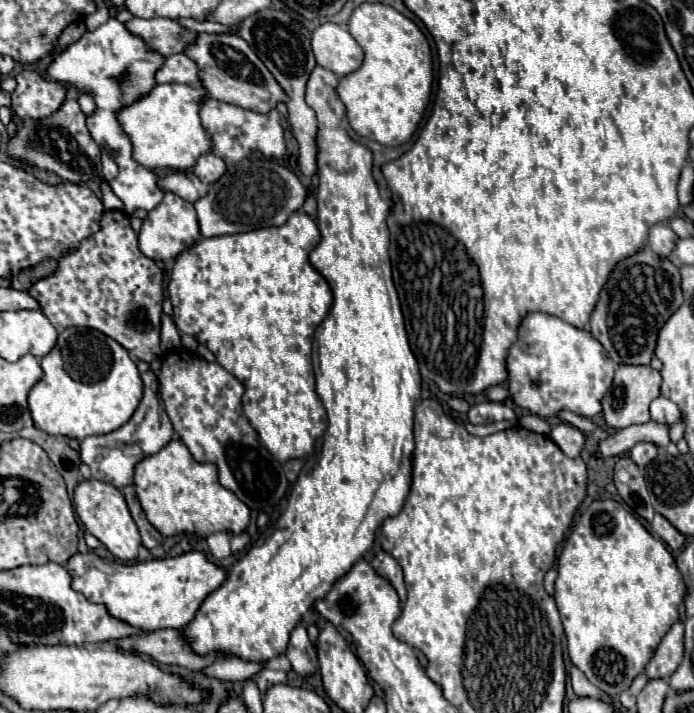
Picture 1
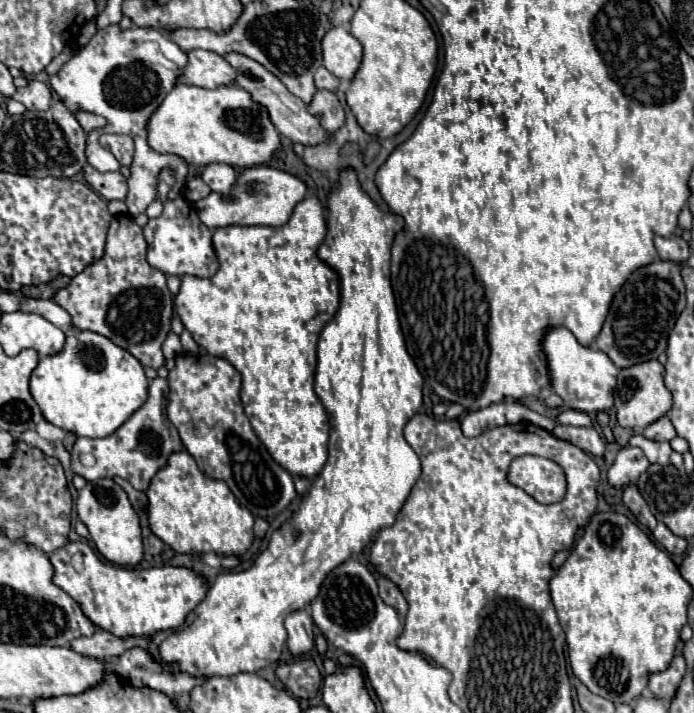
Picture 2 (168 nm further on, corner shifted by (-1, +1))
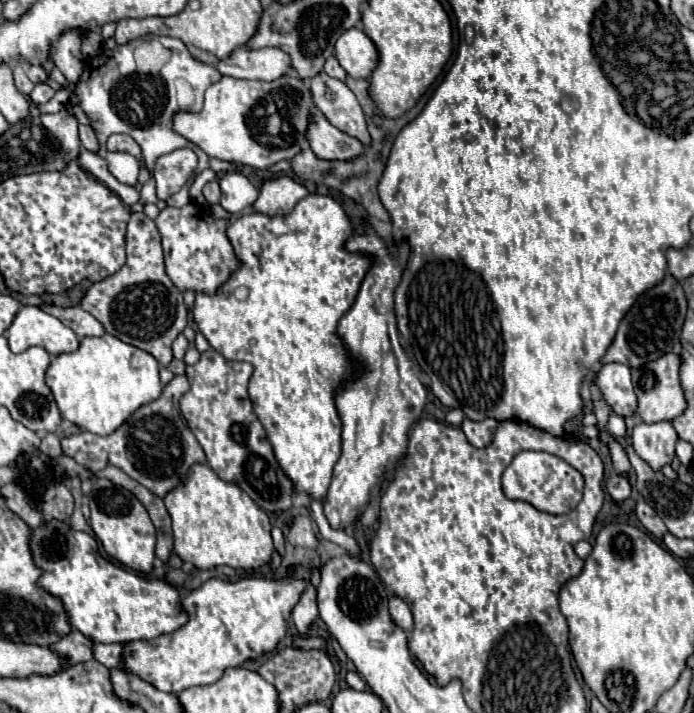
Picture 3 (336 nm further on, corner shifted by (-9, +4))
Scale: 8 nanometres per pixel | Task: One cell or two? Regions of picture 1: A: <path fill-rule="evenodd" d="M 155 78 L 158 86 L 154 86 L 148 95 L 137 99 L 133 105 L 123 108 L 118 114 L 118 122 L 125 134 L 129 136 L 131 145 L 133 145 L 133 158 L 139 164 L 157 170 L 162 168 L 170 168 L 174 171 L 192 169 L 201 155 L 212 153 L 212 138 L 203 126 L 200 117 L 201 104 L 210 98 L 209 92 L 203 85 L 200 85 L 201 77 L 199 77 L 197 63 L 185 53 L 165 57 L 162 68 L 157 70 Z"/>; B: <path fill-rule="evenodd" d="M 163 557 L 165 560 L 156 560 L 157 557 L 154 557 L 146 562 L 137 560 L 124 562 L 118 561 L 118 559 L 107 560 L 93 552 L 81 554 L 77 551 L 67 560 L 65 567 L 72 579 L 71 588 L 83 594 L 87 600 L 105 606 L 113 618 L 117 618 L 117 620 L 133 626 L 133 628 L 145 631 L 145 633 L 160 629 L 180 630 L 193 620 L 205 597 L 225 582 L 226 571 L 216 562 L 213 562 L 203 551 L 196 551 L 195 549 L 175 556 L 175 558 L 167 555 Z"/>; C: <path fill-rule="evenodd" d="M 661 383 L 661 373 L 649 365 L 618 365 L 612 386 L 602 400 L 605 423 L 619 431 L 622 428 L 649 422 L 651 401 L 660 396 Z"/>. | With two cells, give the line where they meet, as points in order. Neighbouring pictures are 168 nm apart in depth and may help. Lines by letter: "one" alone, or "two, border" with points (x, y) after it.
A: two, border (158, 84), (178, 82), (199, 85)
B: one
C: one

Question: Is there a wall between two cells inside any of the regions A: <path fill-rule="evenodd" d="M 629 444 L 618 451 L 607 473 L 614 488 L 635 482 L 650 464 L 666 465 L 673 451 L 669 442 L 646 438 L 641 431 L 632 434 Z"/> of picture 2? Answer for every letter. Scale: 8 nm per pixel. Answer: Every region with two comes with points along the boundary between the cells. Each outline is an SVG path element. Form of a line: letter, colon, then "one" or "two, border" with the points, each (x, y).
A: two, border (629, 445), (637, 446), (651, 463)

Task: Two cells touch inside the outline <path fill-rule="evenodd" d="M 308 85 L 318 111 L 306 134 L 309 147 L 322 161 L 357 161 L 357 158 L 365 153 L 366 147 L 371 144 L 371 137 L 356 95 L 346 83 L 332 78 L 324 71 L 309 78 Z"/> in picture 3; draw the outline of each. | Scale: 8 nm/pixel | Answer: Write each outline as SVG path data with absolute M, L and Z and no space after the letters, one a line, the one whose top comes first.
M322 71L309 78L308 85L317 111L323 114L332 126L357 138L364 147L371 144L363 110L346 83Z
M319 112L314 115L306 138L315 156L322 161L357 161L366 149L357 138L332 126Z

